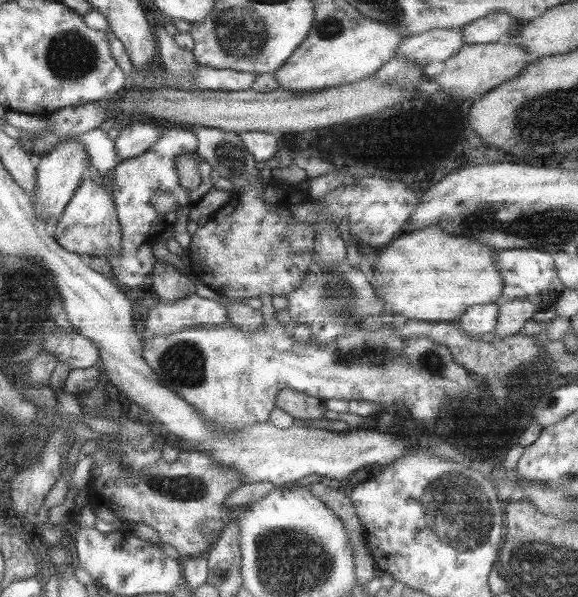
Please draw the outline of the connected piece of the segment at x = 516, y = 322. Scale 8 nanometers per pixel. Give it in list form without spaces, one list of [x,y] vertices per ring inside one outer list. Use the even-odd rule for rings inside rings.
[[[510,299],[503,302],[498,310],[498,320],[493,333],[500,338],[517,334],[538,310],[539,306],[536,303],[526,299]]]

